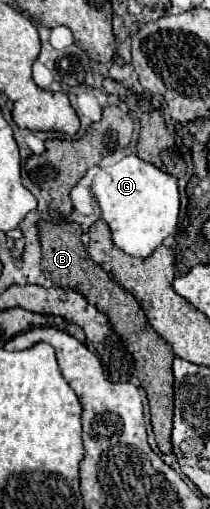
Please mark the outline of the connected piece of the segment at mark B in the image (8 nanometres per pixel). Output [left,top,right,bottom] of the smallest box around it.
[38,220,174,454]

